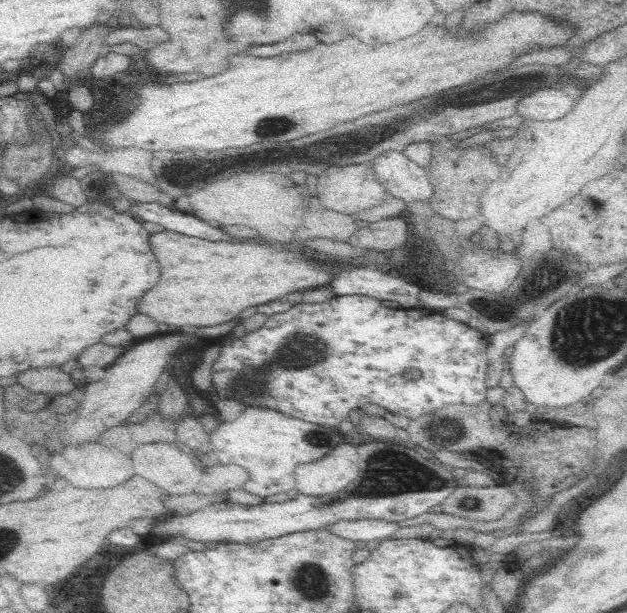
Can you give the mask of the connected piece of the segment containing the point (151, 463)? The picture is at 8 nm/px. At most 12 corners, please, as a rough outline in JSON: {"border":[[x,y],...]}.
{"border":[[163,442],[139,445],[135,473],[169,495],[201,481],[194,456]]}

